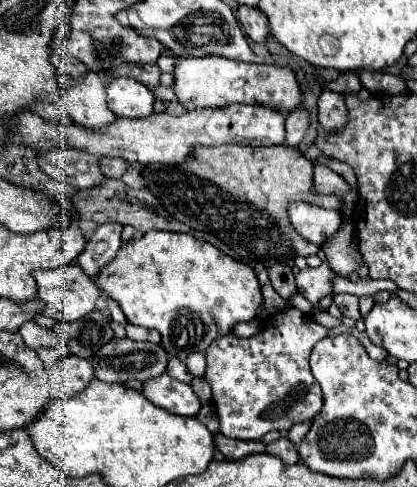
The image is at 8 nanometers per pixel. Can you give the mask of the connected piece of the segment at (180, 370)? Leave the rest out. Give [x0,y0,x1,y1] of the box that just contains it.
[167,358,193,382]

